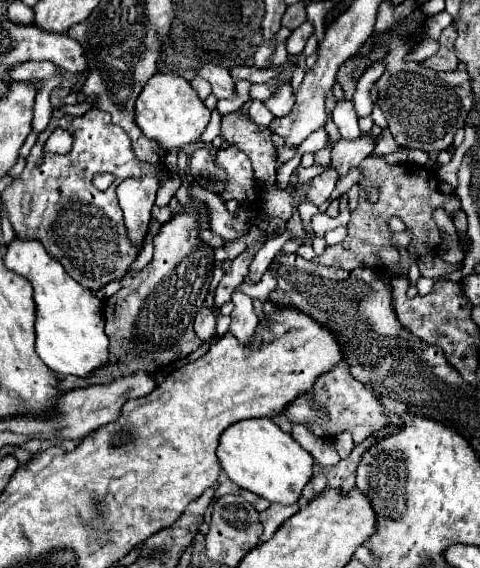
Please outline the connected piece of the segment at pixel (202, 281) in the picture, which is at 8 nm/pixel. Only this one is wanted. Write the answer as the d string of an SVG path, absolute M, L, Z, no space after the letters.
M176 213L168 223L162 225L160 233L154 237L154 257L152 261L140 269L134 275L124 275L120 281L122 287L118 293L108 297L106 301L114 301L114 307L106 311L106 335L110 339L108 347L108 363L96 371L92 371L88 377L62 377L58 381L58 391L66 393L72 389L80 387L90 387L96 383L110 383L120 377L134 375L136 371L144 371L148 375L154 375L168 367L170 363L178 361L180 357L190 355L194 349L202 345L198 335L192 329L194 317L198 313L198 297L200 297L200 307L206 299L208 285L212 281L212 271L214 271L214 251L210 245L202 243L196 235L196 215L194 213Z

